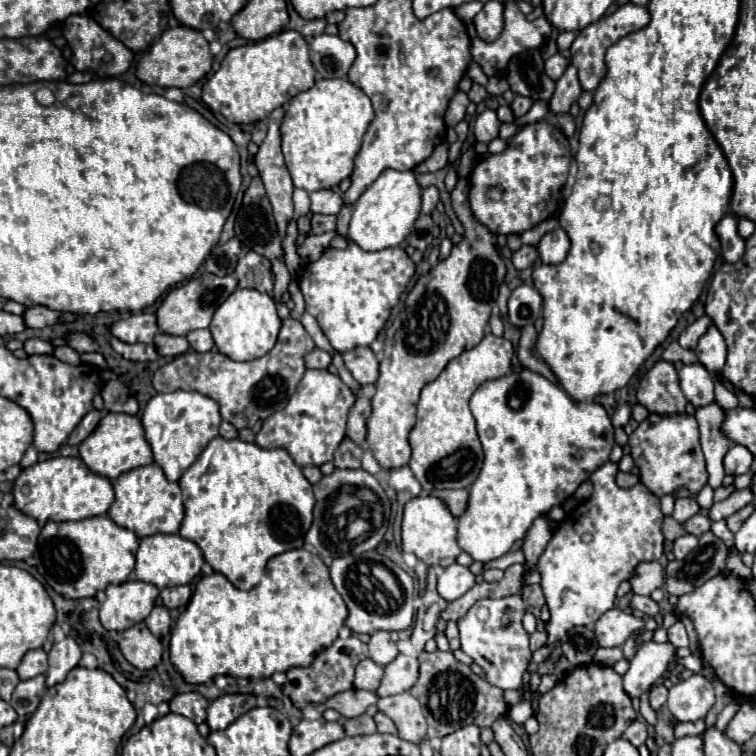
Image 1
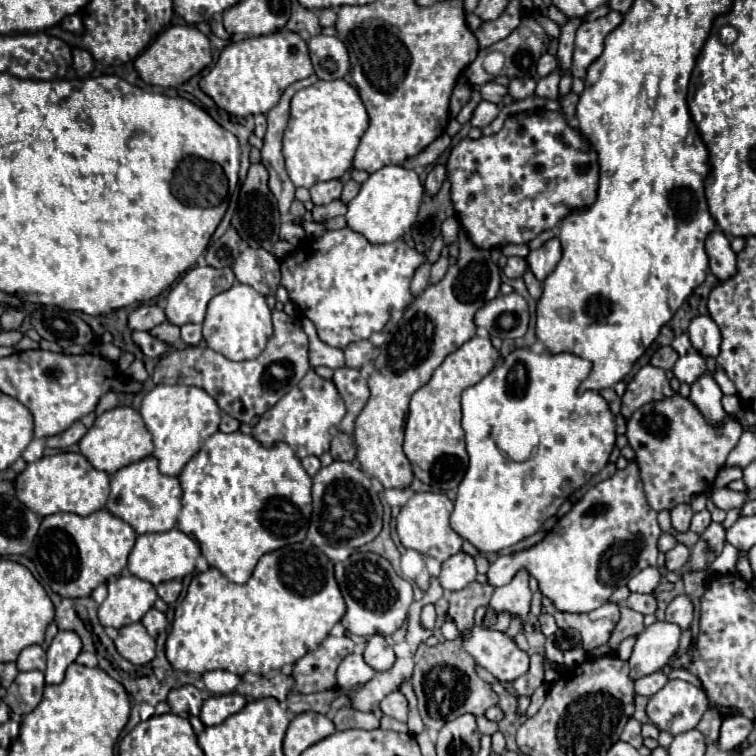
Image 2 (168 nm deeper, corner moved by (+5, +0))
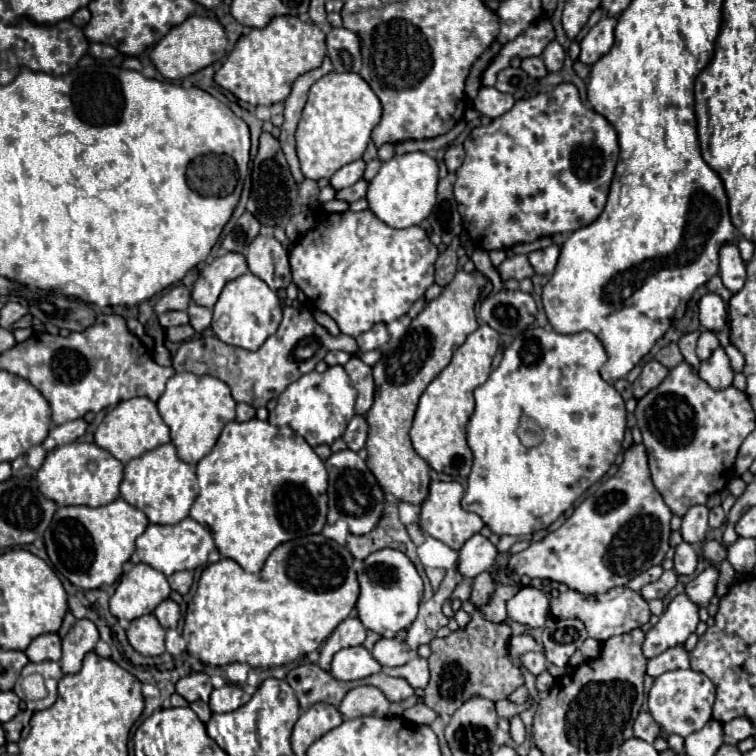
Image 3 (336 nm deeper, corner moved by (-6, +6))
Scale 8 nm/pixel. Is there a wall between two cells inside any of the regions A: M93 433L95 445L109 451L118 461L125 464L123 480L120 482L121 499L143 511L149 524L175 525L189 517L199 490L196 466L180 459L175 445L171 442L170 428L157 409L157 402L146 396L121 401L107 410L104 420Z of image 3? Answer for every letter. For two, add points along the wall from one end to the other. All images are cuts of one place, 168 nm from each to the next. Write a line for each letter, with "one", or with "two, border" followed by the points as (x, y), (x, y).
A: two, border (170, 442), (160, 444), (131, 458), (125, 464)

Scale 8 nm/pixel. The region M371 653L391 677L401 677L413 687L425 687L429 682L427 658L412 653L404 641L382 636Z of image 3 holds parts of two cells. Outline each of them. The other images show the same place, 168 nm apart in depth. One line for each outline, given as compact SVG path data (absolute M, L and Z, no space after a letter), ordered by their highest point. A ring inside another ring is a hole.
M384 636L376 641L371 653L383 669L404 666L412 656L407 643L400 639L385 638Z
M412 653L410 661L404 666L387 668L385 673L391 677L405 679L413 687L425 687L430 679L427 658L420 657L416 653Z

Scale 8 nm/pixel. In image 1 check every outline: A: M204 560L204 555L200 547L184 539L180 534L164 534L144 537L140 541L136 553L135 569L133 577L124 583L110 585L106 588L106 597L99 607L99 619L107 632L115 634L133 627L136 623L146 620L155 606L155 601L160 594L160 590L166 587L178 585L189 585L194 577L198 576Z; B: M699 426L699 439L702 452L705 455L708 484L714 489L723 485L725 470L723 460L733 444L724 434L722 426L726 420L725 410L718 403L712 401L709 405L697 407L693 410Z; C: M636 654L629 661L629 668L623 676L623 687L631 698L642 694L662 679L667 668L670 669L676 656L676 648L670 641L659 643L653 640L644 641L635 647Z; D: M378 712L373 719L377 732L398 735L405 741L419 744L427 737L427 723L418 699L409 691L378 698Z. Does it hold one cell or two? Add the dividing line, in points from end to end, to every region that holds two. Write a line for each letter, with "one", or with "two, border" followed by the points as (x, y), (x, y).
A: two, border (133, 577), (149, 582), (159, 590)
B: one
C: one
D: two, border (379, 709), (393, 722), (397, 733)

